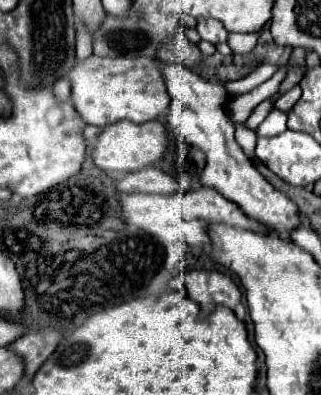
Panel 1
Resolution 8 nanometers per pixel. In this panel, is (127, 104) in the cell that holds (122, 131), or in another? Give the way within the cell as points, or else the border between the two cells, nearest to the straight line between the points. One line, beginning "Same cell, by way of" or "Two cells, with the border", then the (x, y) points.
Two cells, with the border (101, 129), (111, 124), (116, 124), (121, 120), (131, 120), (131, 122), (136, 123), (151, 120), (160, 122), (161, 120)

